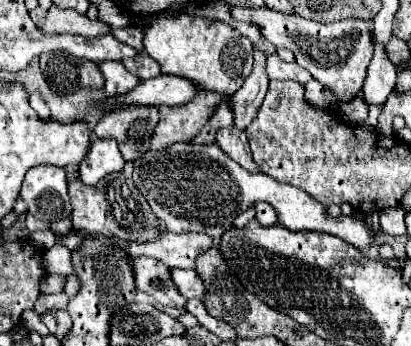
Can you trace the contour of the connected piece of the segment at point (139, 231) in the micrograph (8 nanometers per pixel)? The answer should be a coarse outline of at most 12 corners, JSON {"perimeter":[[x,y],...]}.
{"perimeter":[[131,165],[97,187],[69,183],[79,231],[147,243],[161,221]]}

